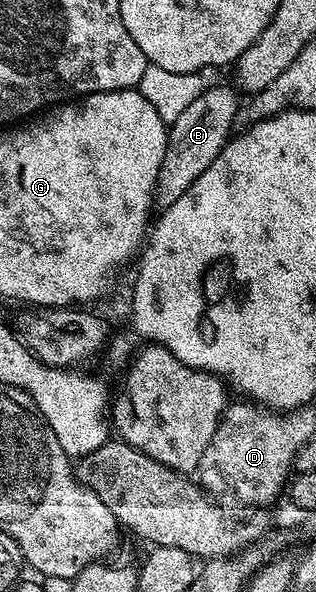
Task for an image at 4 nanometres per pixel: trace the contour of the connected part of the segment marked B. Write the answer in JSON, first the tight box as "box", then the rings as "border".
{"box":[154,85,240,211],"border":[[[233,85],[230,86],[203,89],[202,94],[192,100],[192,105],[181,116],[176,116],[174,122],[169,123],[164,164],[160,168],[158,184],[154,189],[154,206],[159,211],[176,204],[176,200],[180,200],[180,196],[184,196],[184,192],[188,192],[188,188],[196,184],[197,178],[207,170],[208,164],[212,164],[212,160],[220,156],[220,152],[230,141],[234,118],[236,122],[240,114],[239,91]]]}

